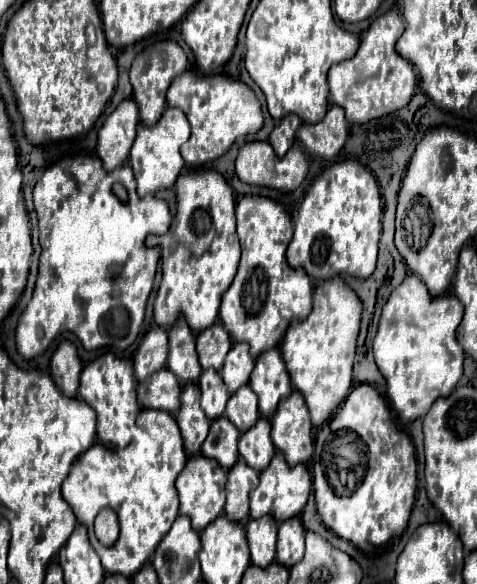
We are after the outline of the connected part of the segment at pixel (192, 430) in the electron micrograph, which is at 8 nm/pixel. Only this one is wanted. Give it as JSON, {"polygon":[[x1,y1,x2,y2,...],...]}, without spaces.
{"polygon":[[184,386,184,394,180,394,180,414,176,414,176,422,180,426,186,452,190,456,196,456,210,428,210,422,204,410,200,408,200,388,198,386]]}

